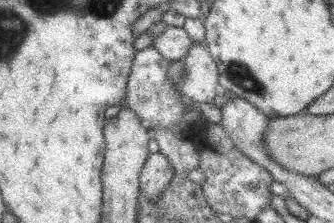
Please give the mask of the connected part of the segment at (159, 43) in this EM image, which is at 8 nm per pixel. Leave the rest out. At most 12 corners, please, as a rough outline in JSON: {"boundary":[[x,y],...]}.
{"boundary":[[168,24],[152,46],[169,62],[186,57],[190,36]]}

